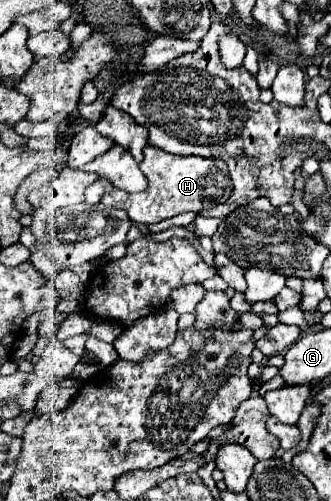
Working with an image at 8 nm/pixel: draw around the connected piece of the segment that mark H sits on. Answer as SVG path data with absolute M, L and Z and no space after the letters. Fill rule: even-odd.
M154 146L144 148L144 160L140 162L140 170L148 178L148 186L140 194L130 194L124 190L112 190L102 196L104 206L116 206L126 210L130 220L140 224L160 222L164 218L172 218L182 212L200 212L204 208L212 208L230 196L230 176L224 160L218 158L200 158L200 156L180 156L170 154Z

